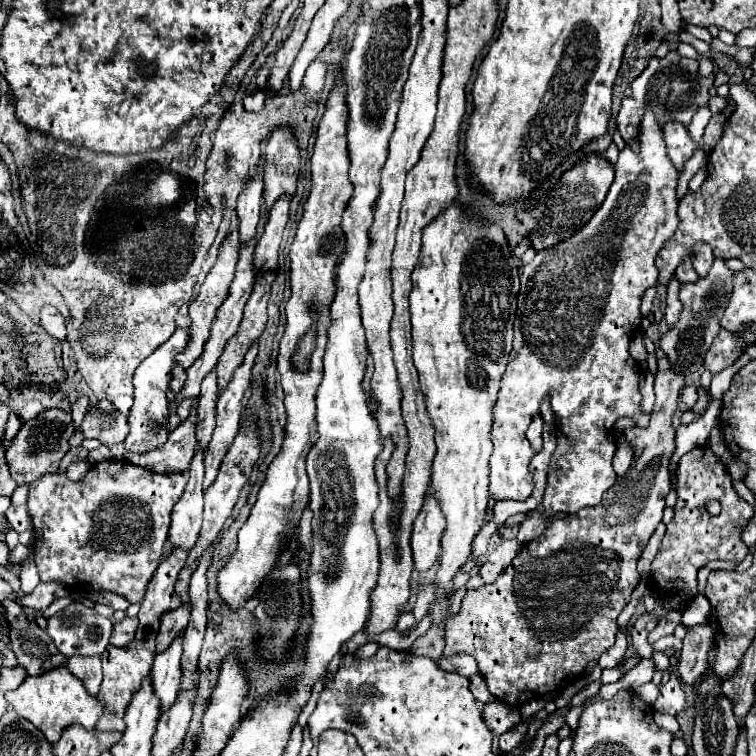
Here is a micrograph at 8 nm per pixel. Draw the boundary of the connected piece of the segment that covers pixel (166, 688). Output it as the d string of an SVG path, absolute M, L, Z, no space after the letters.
M176 638L172 646L156 654L154 658L154 668L152 668L152 688L154 694L160 700L160 710L168 710L178 696L182 672L180 672L180 656L182 656L182 638Z

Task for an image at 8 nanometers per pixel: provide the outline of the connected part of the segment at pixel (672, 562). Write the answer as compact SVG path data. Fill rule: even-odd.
M708 446L694 448L694 450L690 450L688 454L684 454L680 458L676 494L678 494L678 502L674 506L674 518L670 520L668 530L666 530L666 534L662 538L662 546L660 546L660 550L658 550L658 554L656 554L654 562L652 562L652 584L656 584L656 588L660 592L666 592L662 596L668 596L670 610L682 612L698 596L696 574L698 574L698 570L706 562L710 562L710 560L724 560L724 562L736 562L736 564L740 564L746 558L748 548L742 542L742 532L748 526L750 518L754 516L754 508L744 498L740 498L736 494L736 490L732 488L732 480L730 480L730 474L728 474L726 466L722 464L720 458L716 458L716 454ZM708 500L718 500L722 504L722 514L710 516L706 512L706 508L704 508L704 502L708 502Z

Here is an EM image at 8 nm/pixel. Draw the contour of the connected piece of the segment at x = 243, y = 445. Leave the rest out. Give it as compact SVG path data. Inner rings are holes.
M246 420L242 426L240 426L240 432L236 436L236 440L232 442L230 450L226 452L224 460L222 460L222 466L220 466L220 472L218 472L218 478L216 482L206 490L204 494L204 524L202 524L202 530L200 530L200 536L198 536L198 542L194 544L194 548L190 550L188 554L188 560L186 560L186 566L182 568L180 572L180 578L176 582L176 592L180 594L180 600L188 604L188 582L190 582L190 576L192 572L196 570L198 566L198 560L200 556L216 544L216 538L224 526L224 522L230 518L232 514L232 508L238 500L238 492L242 490L242 486L248 482L250 474L252 474L252 466L254 462L258 460L260 456L260 440L258 440L258 434L256 434L256 422L254 420Z

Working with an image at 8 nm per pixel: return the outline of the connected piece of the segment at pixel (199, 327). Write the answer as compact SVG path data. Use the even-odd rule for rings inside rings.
M238 228L230 230L226 240L222 242L220 246L220 254L218 254L218 260L214 264L214 268L210 270L210 274L206 276L202 288L200 288L200 294L198 298L188 306L188 318L190 318L190 342L186 344L186 350L182 350L182 354L178 354L176 358L176 364L182 366L184 370L188 370L190 364L194 364L194 360L202 354L202 346L210 334L210 324L214 320L214 314L218 310L218 306L224 302L226 294L228 294L228 286L230 282L234 280L234 270L236 270L236 262L238 262L238 250L240 250L240 242L238 242Z

